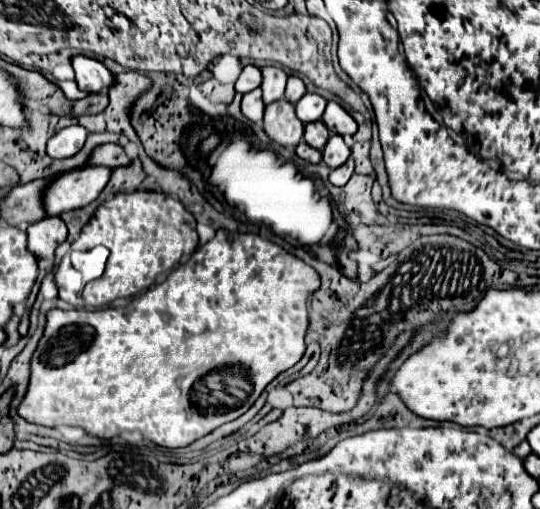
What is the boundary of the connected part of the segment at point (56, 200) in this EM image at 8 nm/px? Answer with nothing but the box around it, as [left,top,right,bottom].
[45,167,109,215]

